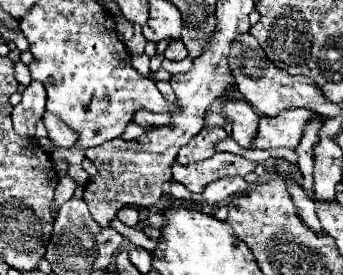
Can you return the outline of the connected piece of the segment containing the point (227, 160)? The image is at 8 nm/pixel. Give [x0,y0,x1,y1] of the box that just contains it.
[173,153,257,193]

